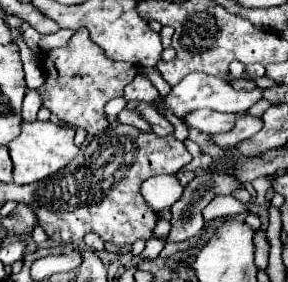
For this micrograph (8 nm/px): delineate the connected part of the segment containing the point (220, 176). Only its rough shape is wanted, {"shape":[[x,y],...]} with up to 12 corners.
{"shape":[[222,171],[198,175],[170,207],[166,243],[186,241],[204,227],[202,209],[214,195],[242,183]]}

